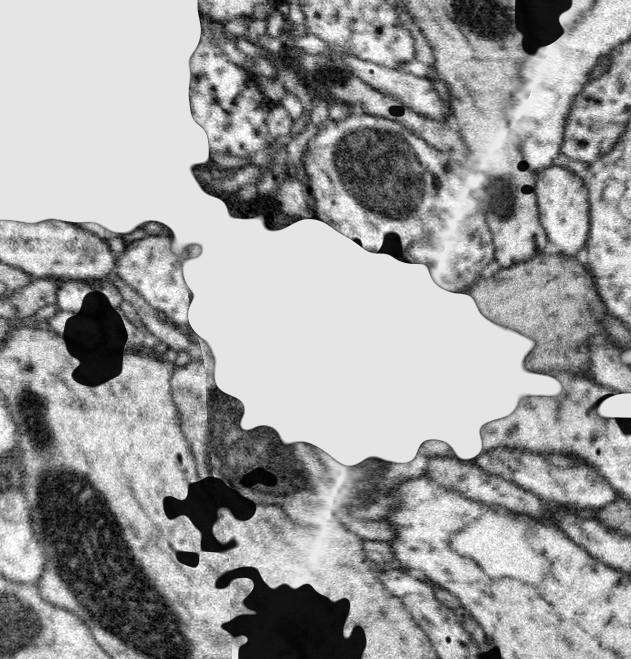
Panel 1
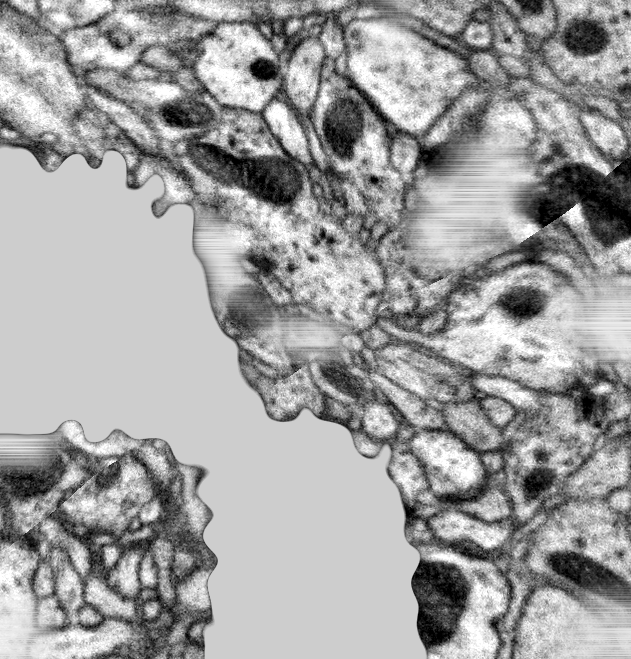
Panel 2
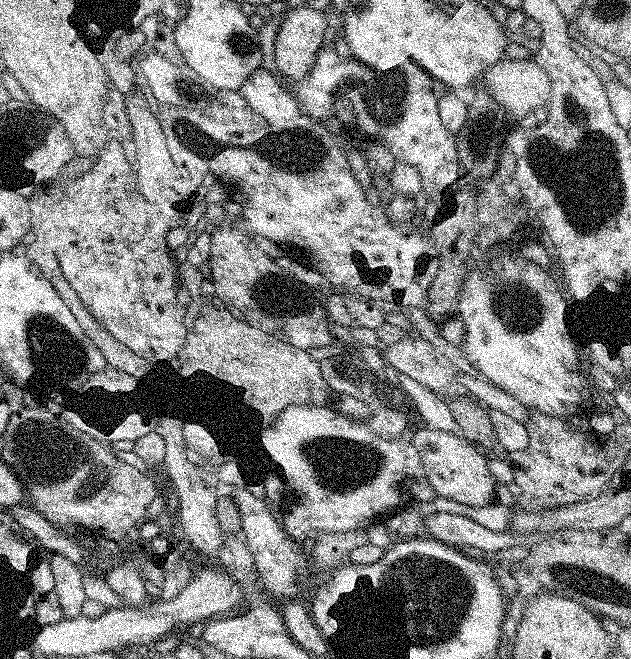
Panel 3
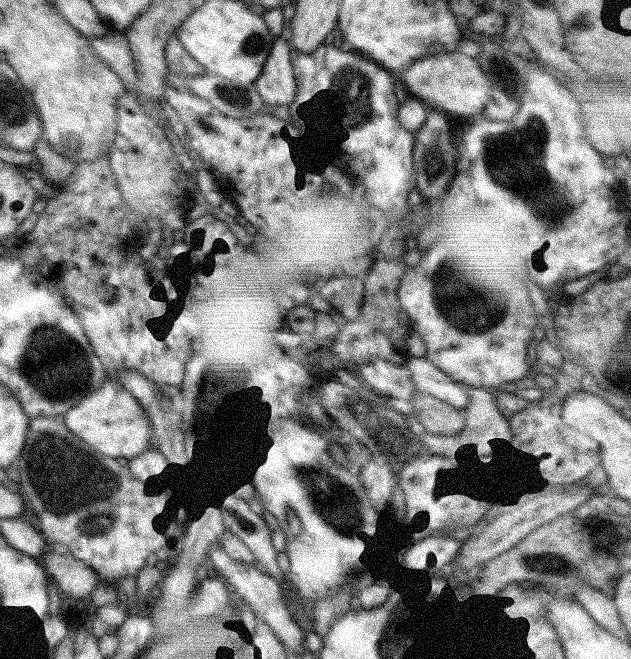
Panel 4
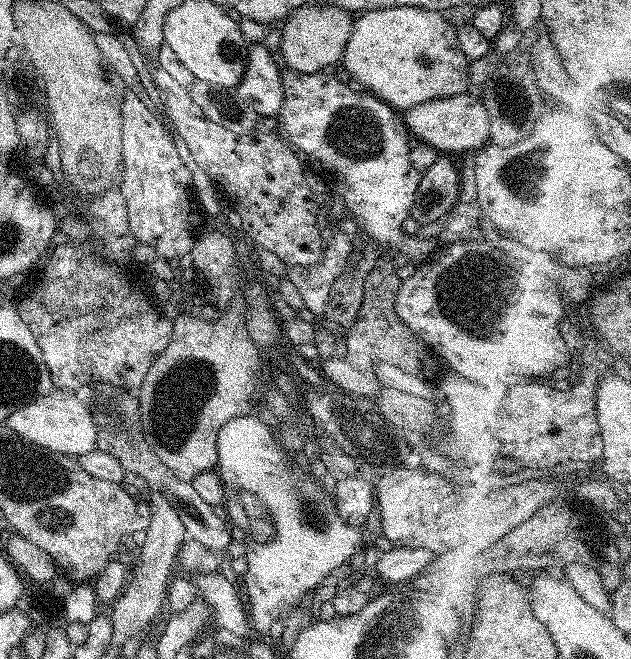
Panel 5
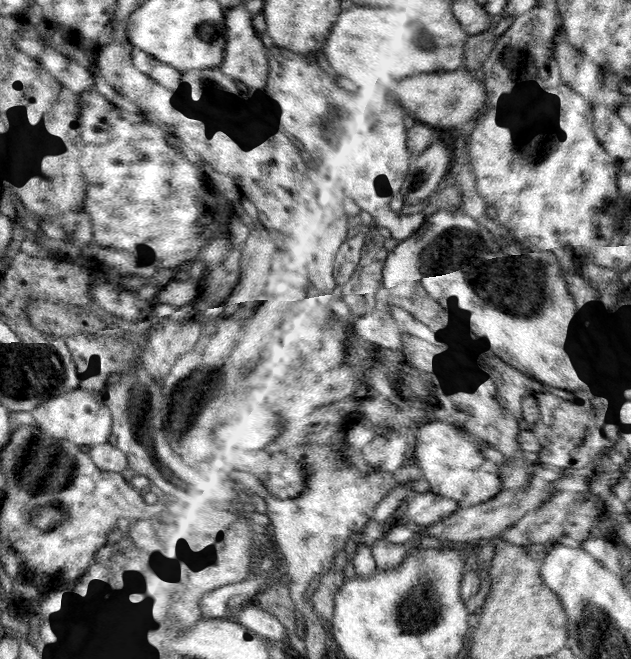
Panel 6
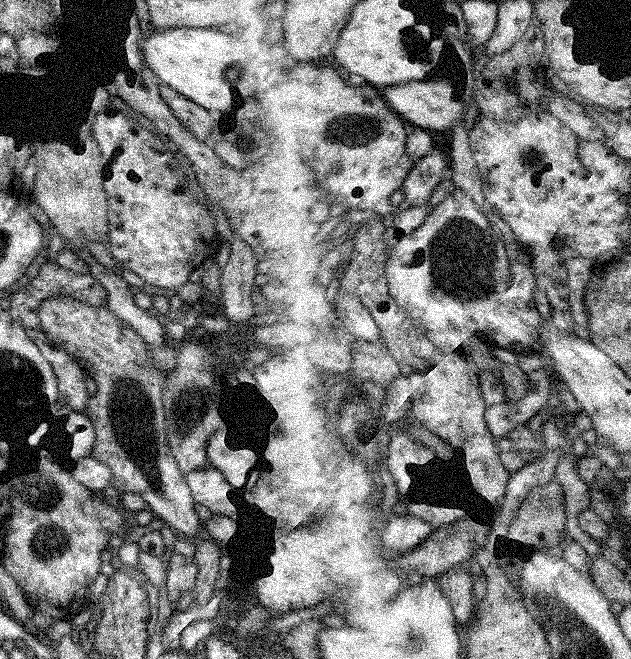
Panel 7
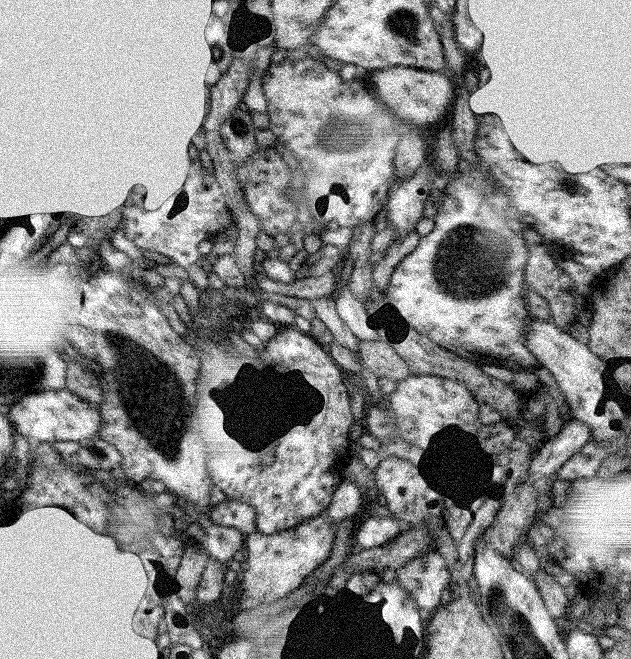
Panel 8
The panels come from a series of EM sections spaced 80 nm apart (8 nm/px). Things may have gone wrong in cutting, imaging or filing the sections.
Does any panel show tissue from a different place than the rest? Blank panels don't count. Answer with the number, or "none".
1

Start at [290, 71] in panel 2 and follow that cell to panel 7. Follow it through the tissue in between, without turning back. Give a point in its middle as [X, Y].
[318, 10]

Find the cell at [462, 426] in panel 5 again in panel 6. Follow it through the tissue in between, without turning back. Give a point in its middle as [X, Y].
[510, 382]

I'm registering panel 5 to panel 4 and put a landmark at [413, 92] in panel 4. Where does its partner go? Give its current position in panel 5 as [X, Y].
[431, 135]

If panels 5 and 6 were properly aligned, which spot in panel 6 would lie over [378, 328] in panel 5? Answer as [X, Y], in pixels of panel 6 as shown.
[408, 291]

